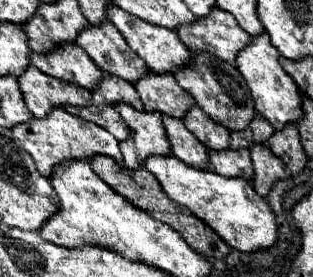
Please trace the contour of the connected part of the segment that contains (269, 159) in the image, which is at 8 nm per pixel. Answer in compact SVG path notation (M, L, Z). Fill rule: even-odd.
M254 147L250 149L252 163L254 163L254 189L258 195L268 197L272 185L280 179L290 179L290 173L286 173L286 165L274 157L268 147Z

